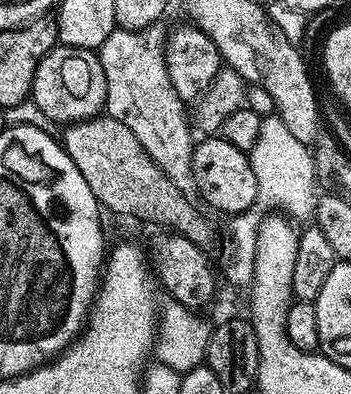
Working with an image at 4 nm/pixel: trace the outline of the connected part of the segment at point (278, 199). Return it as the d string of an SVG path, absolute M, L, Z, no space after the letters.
M275 114L264 117L261 121L259 140L249 151L249 163L255 172L257 190L267 191L273 200L273 210L281 211L302 222L310 221L317 210L319 181L316 170L316 159L310 150L296 139L281 118Z

